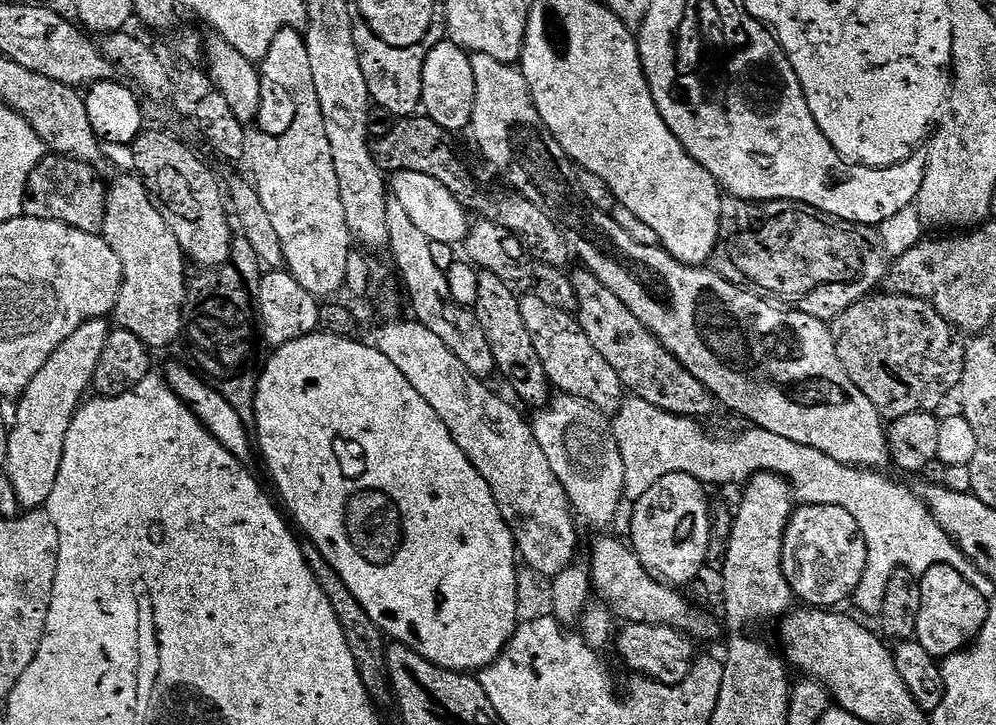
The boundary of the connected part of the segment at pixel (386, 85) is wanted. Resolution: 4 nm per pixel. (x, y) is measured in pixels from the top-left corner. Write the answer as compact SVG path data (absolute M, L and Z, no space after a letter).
M365 22L357 23L356 45L360 50L360 61L366 74L372 103L377 109L385 108L395 118L415 116L422 105L422 70L426 55L423 47L396 49L375 36L374 30Z

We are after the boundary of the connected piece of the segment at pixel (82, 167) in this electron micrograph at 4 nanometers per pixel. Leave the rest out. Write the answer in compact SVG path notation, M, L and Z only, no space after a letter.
M45 155L28 179L24 211L34 218L62 222L83 232L99 233L108 213L108 188L100 181L97 169L71 156Z

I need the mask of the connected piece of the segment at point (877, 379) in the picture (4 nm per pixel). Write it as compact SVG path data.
M873 294L851 304L839 317L840 332L836 336L836 352L846 366L850 378L874 402L881 416L889 421L910 414L935 413L936 407L955 390L964 376L964 344L961 333L940 316L934 305L917 296Z

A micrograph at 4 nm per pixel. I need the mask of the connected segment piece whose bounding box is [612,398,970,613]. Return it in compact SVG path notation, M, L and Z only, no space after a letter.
M628 398L621 403L612 420L612 428L616 431L620 447L624 449L624 461L628 463L626 492L629 497L639 498L648 495L660 480L674 474L686 474L705 486L713 486L712 484L743 485L753 476L772 472L773 475L788 481L795 495L799 499L800 496L804 499L805 505L821 504L850 510L862 534L868 539L868 571L864 573L862 582L856 587L854 597L854 604L864 612L879 613L885 607L886 597L889 595L888 583L899 568L909 568L912 572L923 574L939 564L951 564L952 567L961 570L969 567L968 557L964 555L952 536L945 532L940 521L926 507L925 501L921 497L919 500L910 489L887 480L879 471L854 468L850 464L843 464L822 454L822 450L814 450L810 446L798 446L798 442L790 442L790 438L770 434L770 430L762 430L755 426L749 427L749 432L744 432L741 436L711 436L696 424L699 423L695 419L658 410L658 406L650 406L650 402L639 398Z

